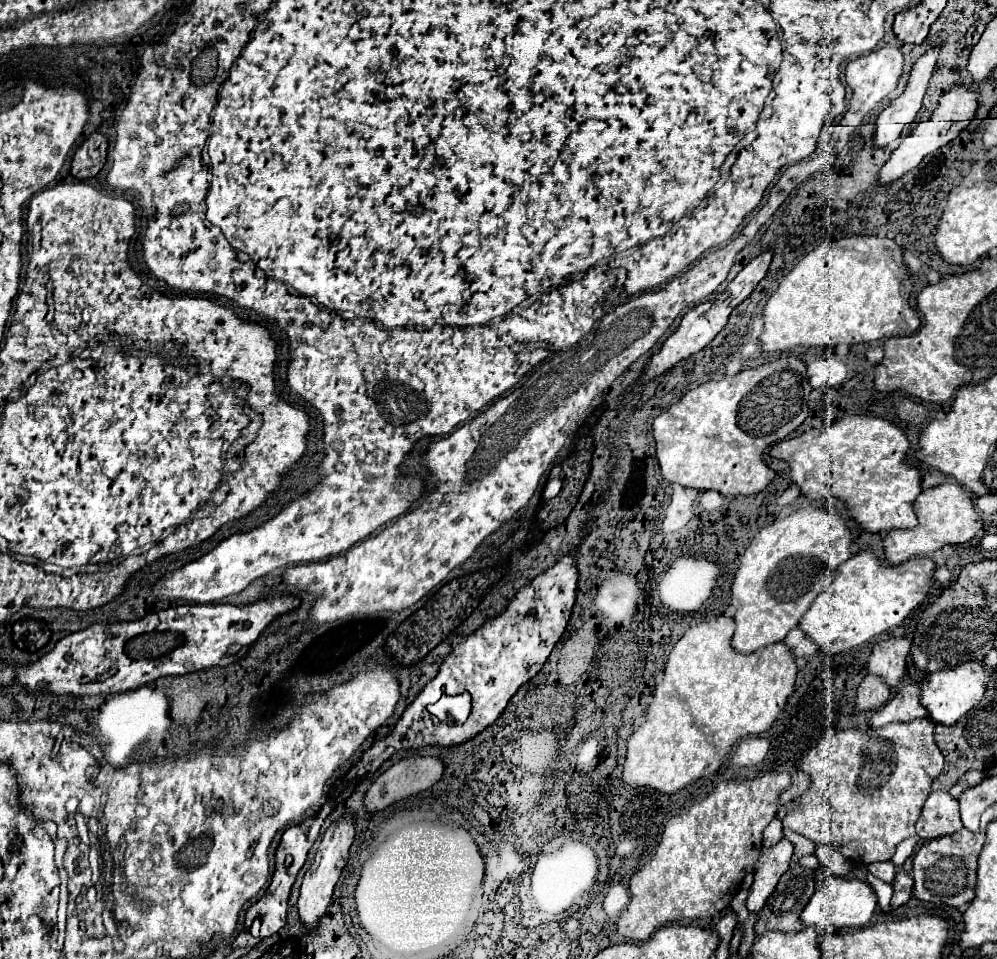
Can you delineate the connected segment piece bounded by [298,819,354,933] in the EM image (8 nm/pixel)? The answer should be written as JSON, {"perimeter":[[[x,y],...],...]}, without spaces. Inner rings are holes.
{"perimeter":[[[342,819],[336,825],[330,825],[322,837],[322,843],[318,845],[318,853],[314,863],[310,865],[310,869],[304,875],[302,881],[302,889],[300,889],[300,897],[298,897],[298,913],[300,913],[300,921],[304,925],[304,929],[310,933],[318,927],[322,915],[326,913],[332,893],[334,893],[334,885],[338,883],[338,877],[348,861],[348,851],[350,845],[354,841],[354,821],[352,819]]]}

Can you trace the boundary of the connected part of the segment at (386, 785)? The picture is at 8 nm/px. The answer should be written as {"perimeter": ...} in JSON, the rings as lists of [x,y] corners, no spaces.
{"perimeter":[[[408,757],[386,769],[366,791],[368,813],[384,811],[388,805],[430,789],[442,777],[442,761],[436,757]]]}

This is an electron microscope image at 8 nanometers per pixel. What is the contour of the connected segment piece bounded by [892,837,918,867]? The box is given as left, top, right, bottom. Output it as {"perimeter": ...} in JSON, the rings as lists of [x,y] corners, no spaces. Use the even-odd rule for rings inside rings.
{"perimeter":[[[910,837],[910,839],[902,841],[902,843],[898,845],[898,849],[896,849],[894,857],[892,857],[892,863],[894,863],[896,867],[902,867],[902,863],[904,863],[912,853],[914,853],[916,843],[918,843],[918,837]]]}

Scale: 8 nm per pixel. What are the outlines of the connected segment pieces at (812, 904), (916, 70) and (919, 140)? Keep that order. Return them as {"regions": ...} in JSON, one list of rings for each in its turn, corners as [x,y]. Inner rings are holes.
{"regions":[[[[829,875],[822,889],[812,895],[808,905],[804,907],[800,921],[804,927],[820,927],[822,930],[840,930],[844,927],[864,927],[868,925],[874,909],[876,909],[876,893],[868,883],[857,879],[846,879]]],[[[930,49],[926,51],[912,67],[908,85],[904,93],[886,107],[876,121],[874,133],[874,147],[884,147],[888,143],[900,137],[901,132],[906,125],[914,123],[920,107],[922,107],[922,97],[926,93],[928,81],[932,77],[934,65],[936,65],[938,51]]],[[[952,87],[950,91],[946,91],[946,93],[940,97],[940,107],[932,113],[934,117],[928,119],[928,121],[924,121],[924,123],[918,123],[918,125],[910,131],[910,135],[906,135],[906,137],[902,139],[900,147],[890,155],[890,159],[884,163],[884,167],[882,167],[880,173],[878,173],[878,183],[876,183],[876,185],[882,187],[882,185],[888,185],[888,183],[900,179],[900,177],[906,175],[910,169],[918,167],[920,161],[922,161],[928,153],[940,149],[940,147],[946,145],[948,141],[952,141],[952,139],[970,123],[970,119],[972,119],[974,113],[976,113],[976,107],[978,107],[978,93],[976,93],[976,91],[970,91],[970,89],[966,89],[966,87]]]]}

